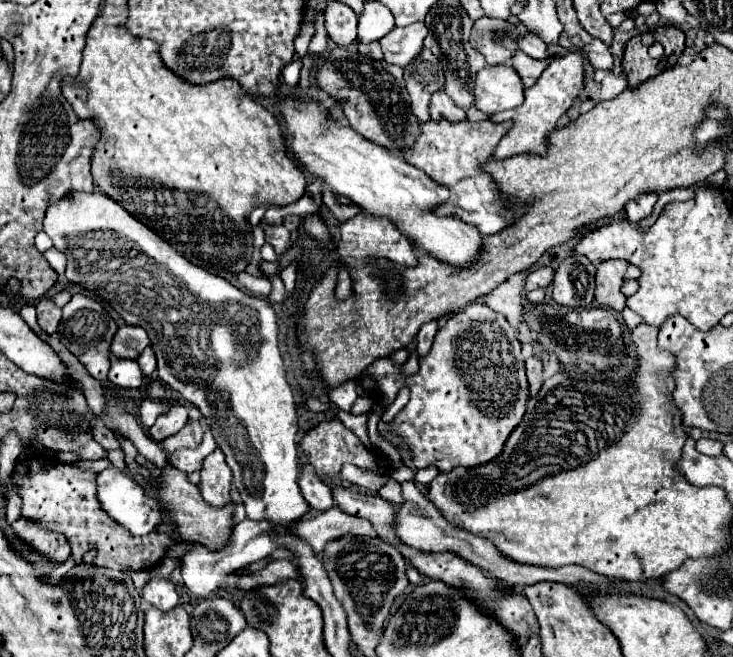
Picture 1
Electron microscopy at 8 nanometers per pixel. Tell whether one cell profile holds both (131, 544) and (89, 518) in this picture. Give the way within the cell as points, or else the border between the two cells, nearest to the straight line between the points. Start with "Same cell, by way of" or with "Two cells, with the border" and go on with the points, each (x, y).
Same cell, by way of (108, 530)

